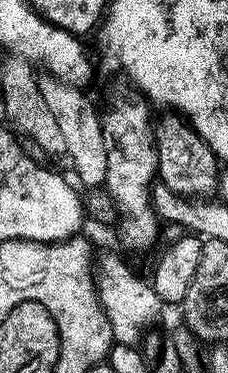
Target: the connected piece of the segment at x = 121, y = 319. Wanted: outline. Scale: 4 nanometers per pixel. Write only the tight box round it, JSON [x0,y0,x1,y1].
[95,251,163,346]

